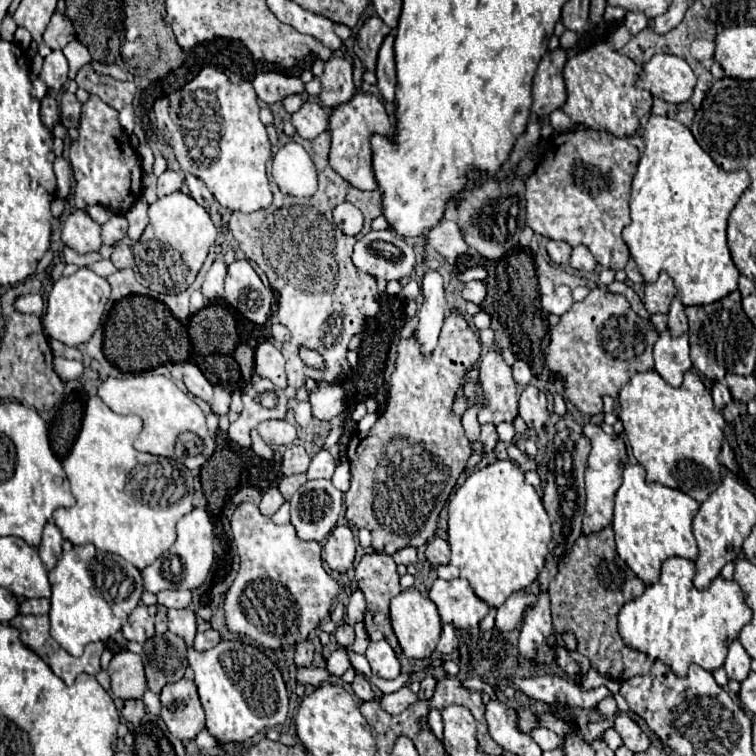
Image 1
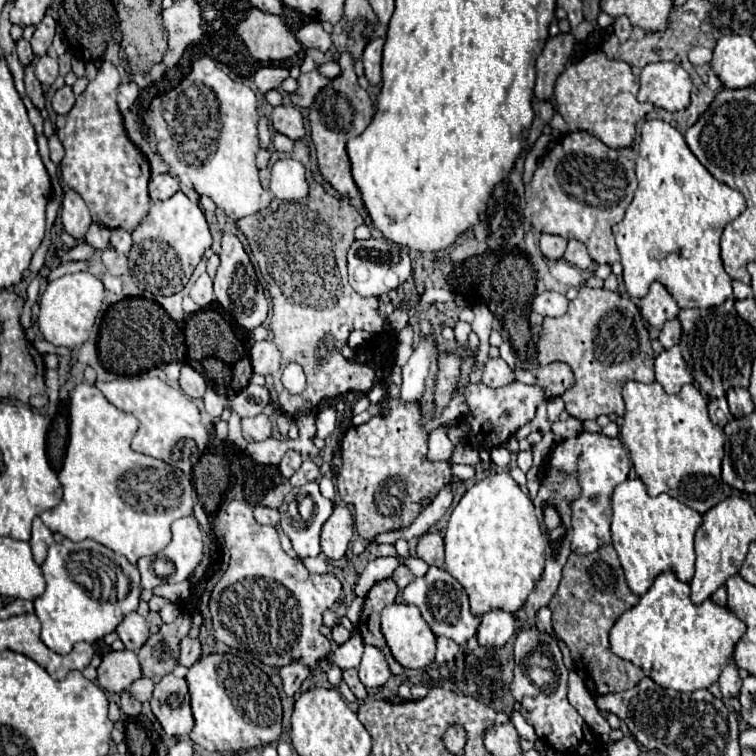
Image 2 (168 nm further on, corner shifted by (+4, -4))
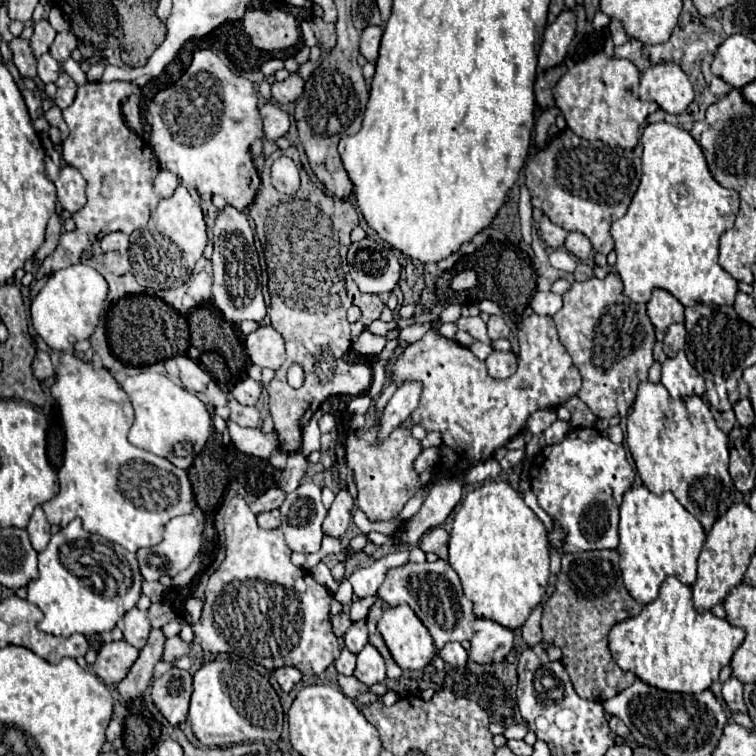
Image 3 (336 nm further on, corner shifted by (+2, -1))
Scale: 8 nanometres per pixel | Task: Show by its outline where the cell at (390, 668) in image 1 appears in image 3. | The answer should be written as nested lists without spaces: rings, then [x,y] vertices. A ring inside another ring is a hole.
[[[371,644],[357,654],[357,668],[353,676],[363,684],[379,684],[385,680],[385,662]]]

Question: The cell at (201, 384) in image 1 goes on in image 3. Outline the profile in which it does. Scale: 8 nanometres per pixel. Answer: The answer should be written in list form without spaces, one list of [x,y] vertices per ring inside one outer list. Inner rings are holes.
[[[177,356],[177,366],[181,370],[181,382],[185,386],[185,390],[189,392],[203,392],[211,380],[211,376],[199,368],[199,364],[195,364],[191,358],[187,356]]]

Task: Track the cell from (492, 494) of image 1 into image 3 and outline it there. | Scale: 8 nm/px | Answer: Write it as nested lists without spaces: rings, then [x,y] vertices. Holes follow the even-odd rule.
[[[491,480],[467,492],[455,514],[449,538],[449,564],[459,574],[463,594],[473,602],[477,618],[489,618],[509,630],[517,630],[529,618],[531,610],[543,600],[549,584],[549,542],[547,530],[535,512],[523,502],[521,494],[507,482]]]

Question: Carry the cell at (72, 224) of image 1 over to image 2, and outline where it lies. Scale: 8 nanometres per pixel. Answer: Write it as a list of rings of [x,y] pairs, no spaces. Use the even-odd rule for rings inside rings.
[[[67,191],[63,195],[63,211],[61,211],[61,221],[63,229],[73,237],[73,239],[83,239],[91,227],[91,215],[89,209],[85,207],[83,199],[75,191]]]

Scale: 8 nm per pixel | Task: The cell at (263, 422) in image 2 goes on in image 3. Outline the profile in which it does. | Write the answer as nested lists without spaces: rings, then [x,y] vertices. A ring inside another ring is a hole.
[[[229,400],[227,404],[231,408],[231,420],[237,422],[239,426],[249,426],[249,428],[257,428],[261,424],[261,412],[255,406],[243,406],[237,400]]]

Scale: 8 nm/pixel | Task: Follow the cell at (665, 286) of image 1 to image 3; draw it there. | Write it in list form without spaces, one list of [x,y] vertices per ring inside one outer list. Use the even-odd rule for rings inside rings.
[[[653,290],[653,296],[647,302],[647,314],[653,326],[661,332],[667,332],[675,322],[683,322],[683,310],[683,304],[667,290]]]

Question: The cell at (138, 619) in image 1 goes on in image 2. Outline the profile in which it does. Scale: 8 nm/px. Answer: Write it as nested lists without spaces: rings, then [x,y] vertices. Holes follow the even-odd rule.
[[[129,613],[117,627],[117,635],[119,639],[125,643],[127,649],[131,651],[139,651],[141,645],[147,641],[149,637],[149,623],[145,617],[137,615],[137,613]]]

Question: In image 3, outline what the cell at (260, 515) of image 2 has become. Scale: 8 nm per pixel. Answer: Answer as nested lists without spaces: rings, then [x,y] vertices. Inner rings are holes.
[[[271,510],[271,512],[259,514],[259,516],[257,516],[257,522],[259,522],[261,528],[271,530],[271,528],[277,528],[277,526],[279,526],[279,522],[281,522],[281,514],[279,514],[279,510]]]

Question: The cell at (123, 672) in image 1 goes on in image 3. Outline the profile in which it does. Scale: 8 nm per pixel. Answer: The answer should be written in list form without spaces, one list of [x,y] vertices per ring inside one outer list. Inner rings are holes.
[[[125,640],[103,644],[97,652],[93,670],[105,684],[117,684],[123,680],[123,676],[127,676],[131,664],[135,662],[135,656],[139,656],[139,650]]]

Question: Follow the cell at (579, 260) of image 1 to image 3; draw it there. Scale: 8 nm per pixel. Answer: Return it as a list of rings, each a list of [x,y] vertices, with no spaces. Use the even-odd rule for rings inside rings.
[[[569,232],[565,244],[563,244],[571,254],[575,254],[579,260],[589,260],[593,254],[593,246],[589,238],[581,232]]]

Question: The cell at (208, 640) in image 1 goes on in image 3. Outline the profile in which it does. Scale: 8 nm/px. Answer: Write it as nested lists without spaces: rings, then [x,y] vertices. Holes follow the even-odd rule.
[[[173,636],[165,642],[165,652],[163,652],[163,660],[165,662],[173,662],[177,658],[181,658],[183,654],[189,652],[189,644],[183,642],[179,636]]]

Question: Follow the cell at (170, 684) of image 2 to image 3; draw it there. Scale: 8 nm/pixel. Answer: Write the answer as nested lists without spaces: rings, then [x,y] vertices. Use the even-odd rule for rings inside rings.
[[[171,668],[151,684],[153,704],[173,726],[179,726],[183,720],[187,720],[191,692],[191,674],[179,668]]]

